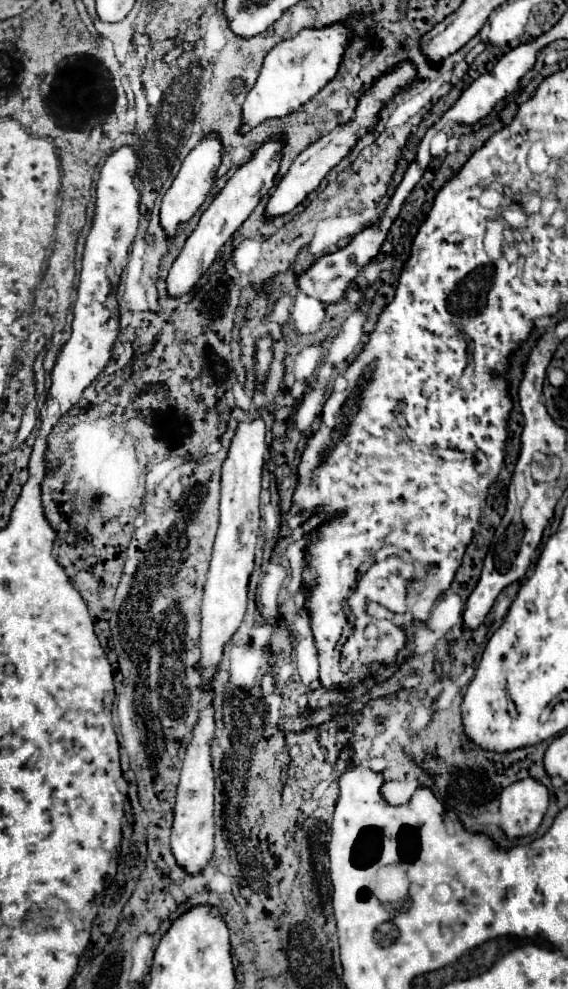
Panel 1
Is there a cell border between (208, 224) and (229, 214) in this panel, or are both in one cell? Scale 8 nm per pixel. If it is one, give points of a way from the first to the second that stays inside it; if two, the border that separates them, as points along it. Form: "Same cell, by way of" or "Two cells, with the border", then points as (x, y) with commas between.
Same cell, by way of (227, 213)

